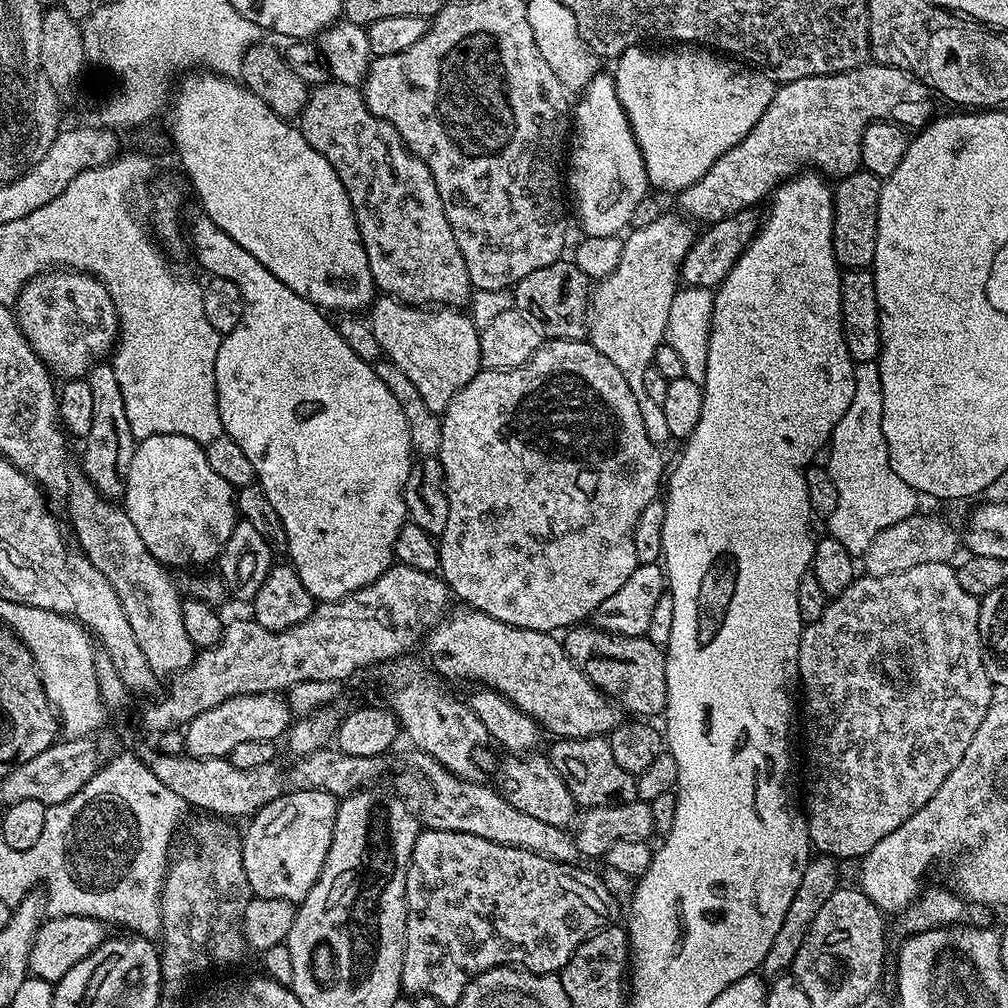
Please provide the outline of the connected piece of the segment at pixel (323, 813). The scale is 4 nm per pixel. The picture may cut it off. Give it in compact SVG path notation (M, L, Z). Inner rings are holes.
M289 790L278 798L274 798L266 806L262 806L256 815L247 821L248 829L242 832L242 866L246 870L246 882L250 882L253 897L278 898L299 902L310 894L314 882L322 874L322 866L326 862L326 854L330 850L330 842L334 834L334 818L338 798L322 790Z

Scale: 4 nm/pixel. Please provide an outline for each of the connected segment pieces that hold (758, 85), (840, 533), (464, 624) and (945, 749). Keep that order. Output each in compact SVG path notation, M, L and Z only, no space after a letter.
M660 46L657 52L652 48L655 47L627 48L615 57L616 93L638 142L649 185L653 189L678 194L698 182L698 178L702 178L726 150L738 146L738 142L754 130L758 118L762 118L772 104L778 84L767 72L704 46Z
M876 360L862 362L854 367L854 398L850 398L850 407L846 414L838 418L838 426L834 426L832 438L826 445L828 461L826 467L830 478L834 482L834 490L838 490L838 502L834 510L826 517L827 535L834 537L854 558L863 557L866 550L870 550L870 544L886 526L894 526L894 522L902 522L902 518L910 518L917 515L916 500L918 493L890 466L890 454L886 446L886 434L882 434L882 378L880 377L880 365Z
M467 606L454 608L440 616L436 623L431 625L426 636L428 660L441 677L473 680L476 686L490 688L502 694L511 704L531 716L543 729L548 731L549 728L556 738L573 740L587 736L607 737L622 723L621 709L599 688L592 685L583 668L579 668L568 657L563 643L553 633L510 626L506 622L498 622L498 618L490 618L490 614L477 612L476 609Z
M926 562L926 566L914 566L898 574L861 575L853 580L852 585L841 596L829 599L818 622L805 624L798 650L798 684L802 689L802 712L804 708L804 752L808 755L808 781L804 784L802 804L806 809L808 838L817 853L839 858L841 861L852 860L855 856L856 859L863 858L867 852L874 850L874 846L878 846L878 842L882 842L882 838L886 838L886 834L894 834L894 830L898 830L898 826L902 826L906 818L922 810L922 806L926 806L926 802L930 802L930 798L938 794L938 786L946 782L950 770L954 770L954 766L962 762L962 754L966 754L970 738L974 738L978 726L982 726L982 718L986 718L988 708L994 702L994 685L986 674L984 650L980 643L979 613L979 599L962 590L956 568L951 563Z

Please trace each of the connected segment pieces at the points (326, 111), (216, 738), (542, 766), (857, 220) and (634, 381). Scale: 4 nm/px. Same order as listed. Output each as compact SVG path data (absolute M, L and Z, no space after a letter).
M335 82L315 85L308 93L306 106L300 111L298 127L306 142L334 166L342 186L346 186L346 194L356 210L356 228L377 289L404 304L467 305L474 289L470 274L466 274L462 250L458 250L458 242L454 242L454 230L450 230L450 222L446 222L438 186L434 186L434 178L426 164L404 145L398 130L368 109L361 89Z
M259 692L258 694L246 694L235 696L202 714L198 714L183 729L184 744L187 755L196 759L224 758L234 750L234 746L242 742L254 742L255 740L279 741L287 733L294 717L288 708L288 701L283 695L274 692Z
M508 754L500 764L499 791L508 799L514 810L522 810L522 814L531 814L541 822L550 822L550 826L568 828L577 819L578 805L570 794L566 782L554 770L551 759L547 755Z
M866 171L839 177L834 188L834 222L832 223L832 245L836 262L841 269L871 269L874 262L874 246L878 238L878 198L881 177Z
M662 214L657 220L650 222L650 226L632 228L629 231L629 236L623 237L622 258L618 262L614 274L599 281L591 289L590 327L586 332L590 343L602 354L606 354L606 358L610 358L610 362L614 362L614 366L618 366L618 370L622 370L622 378L626 378L630 392L634 394L638 404L638 410L641 411L647 437L657 444L668 442L670 434L660 404L654 403L646 395L646 390L643 388L643 373L655 361L656 351L660 349L660 345L665 343L664 331L666 322L670 318L672 300L678 291L680 267L694 239L693 225L687 219L681 218L679 215L676 216Z

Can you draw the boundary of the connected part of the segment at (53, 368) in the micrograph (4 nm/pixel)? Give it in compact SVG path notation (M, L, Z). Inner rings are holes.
M49 270L33 276L24 283L24 289L16 298L14 311L26 342L30 342L48 371L60 378L87 377L92 366L101 363L115 349L120 335L120 320L116 317L116 307L106 286L86 272Z

